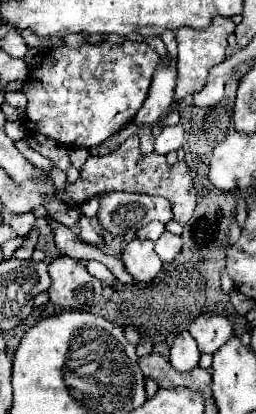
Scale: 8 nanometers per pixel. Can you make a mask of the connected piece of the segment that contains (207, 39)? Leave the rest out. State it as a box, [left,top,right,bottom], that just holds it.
[175,18,235,100]

